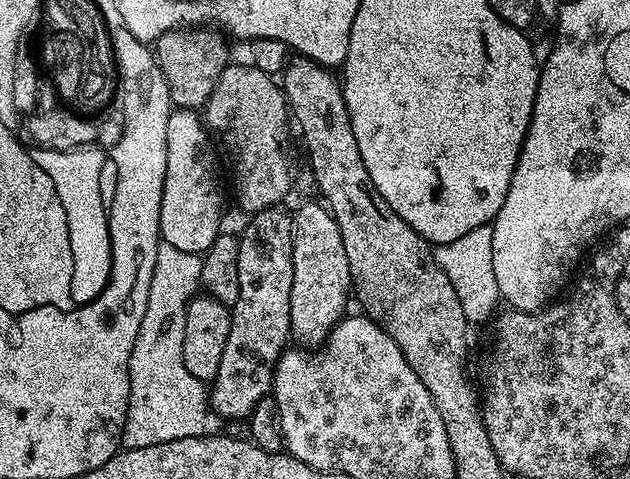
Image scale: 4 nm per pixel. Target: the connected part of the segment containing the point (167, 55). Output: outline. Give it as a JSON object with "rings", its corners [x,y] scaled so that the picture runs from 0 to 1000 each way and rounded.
{"rings":[[[341,61],[270,65],[246,84],[243,104],[246,129],[265,171],[267,200],[273,217],[284,228],[327,223],[351,152],[367,132],[362,84]]]}

